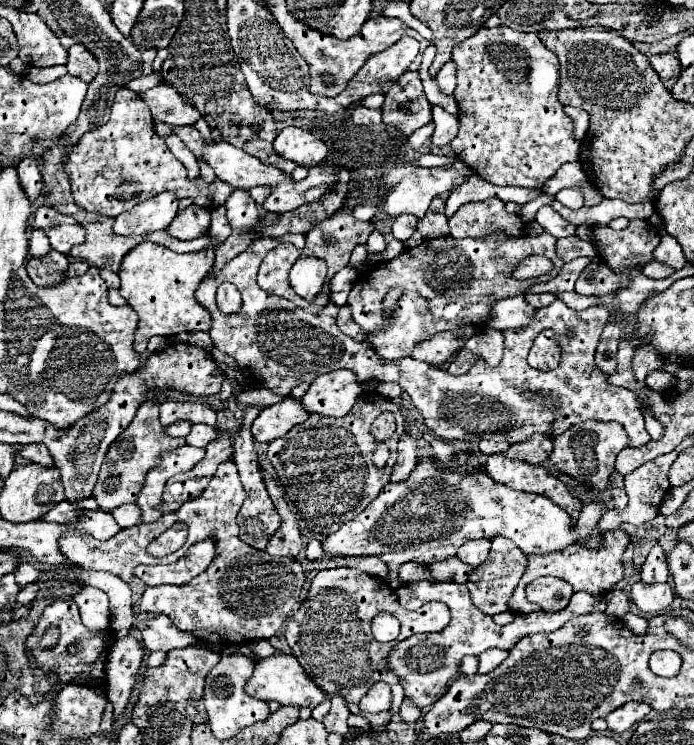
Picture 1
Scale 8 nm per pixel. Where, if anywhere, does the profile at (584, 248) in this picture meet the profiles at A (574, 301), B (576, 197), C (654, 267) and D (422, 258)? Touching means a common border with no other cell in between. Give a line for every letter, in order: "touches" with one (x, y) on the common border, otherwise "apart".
A: apart
B: apart
C: apart
D: touches (559, 253)

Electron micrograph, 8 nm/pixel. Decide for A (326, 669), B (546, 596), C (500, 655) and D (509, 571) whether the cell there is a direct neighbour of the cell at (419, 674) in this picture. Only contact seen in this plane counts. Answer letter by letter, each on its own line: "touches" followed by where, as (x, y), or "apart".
A: touches (421, 606)
B: touches (554, 612)
C: touches (493, 647)
D: touches (474, 603)

